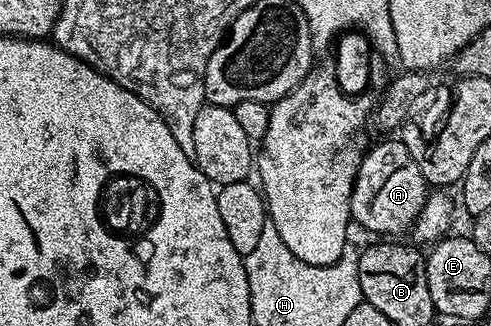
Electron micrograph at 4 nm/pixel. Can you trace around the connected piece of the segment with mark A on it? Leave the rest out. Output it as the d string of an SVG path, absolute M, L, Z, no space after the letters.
M387 137L384 143L379 143L371 152L364 154L359 161L359 172L351 194L351 218L356 224L360 223L367 231L372 231L375 237L399 237L402 233L410 232L415 218L421 213L429 194L429 185L417 169L417 161L413 161L413 153L404 145L402 138Z

